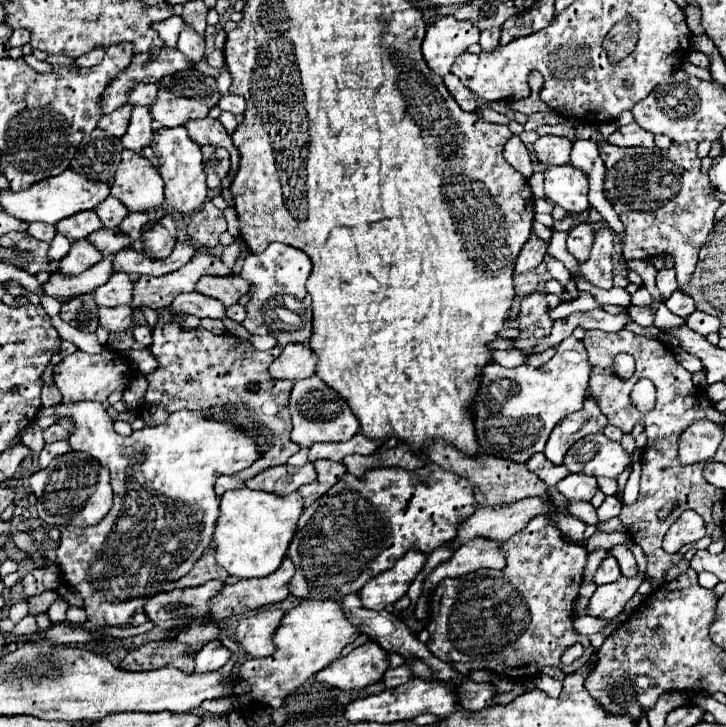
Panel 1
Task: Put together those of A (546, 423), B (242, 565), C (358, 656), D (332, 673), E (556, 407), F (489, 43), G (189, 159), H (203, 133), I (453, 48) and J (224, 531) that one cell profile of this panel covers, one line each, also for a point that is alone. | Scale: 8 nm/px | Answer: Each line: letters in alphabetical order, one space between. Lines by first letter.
A E
B J
C D
F
G
H
I

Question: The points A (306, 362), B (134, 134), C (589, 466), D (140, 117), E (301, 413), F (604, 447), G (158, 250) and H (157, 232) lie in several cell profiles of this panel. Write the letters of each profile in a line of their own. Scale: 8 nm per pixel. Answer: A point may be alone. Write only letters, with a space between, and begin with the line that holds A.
A
B D
C F
E
G H

